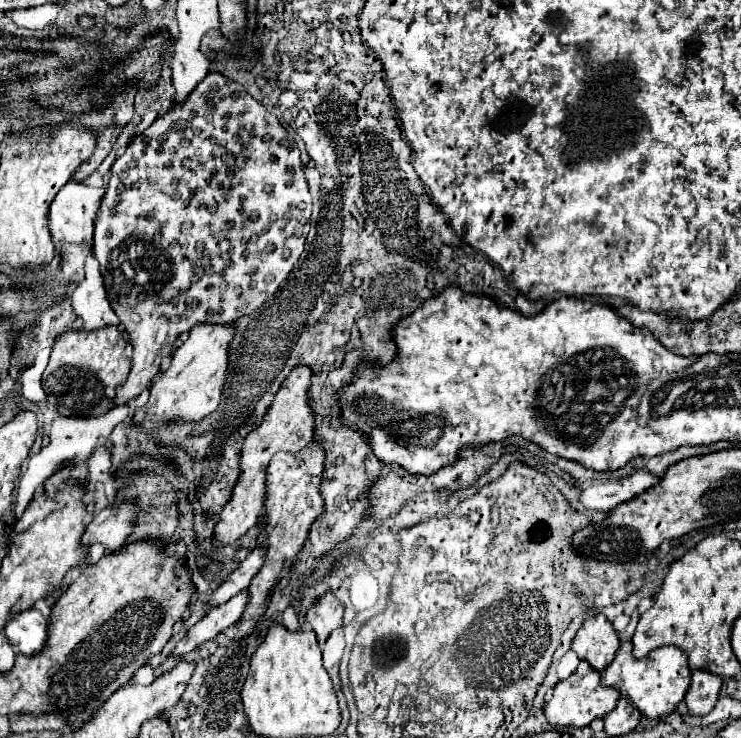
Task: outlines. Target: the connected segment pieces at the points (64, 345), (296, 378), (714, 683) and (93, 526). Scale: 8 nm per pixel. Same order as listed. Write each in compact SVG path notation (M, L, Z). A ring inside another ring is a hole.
M103 327L97 331L67 331L55 339L49 365L43 373L43 389L47 401L61 415L97 417L113 407L115 389L125 383L131 367L131 359L125 355L125 337L119 327ZM85 375L85 379L71 377Z
M309 367L293 369L289 381L285 381L281 391L277 393L273 407L269 409L269 415L265 415L265 421L245 437L241 459L239 459L241 475L233 489L233 497L223 505L219 513L219 521L213 529L215 545L235 543L241 535L245 535L251 527L257 525L261 511L265 509L265 471L273 455L279 451L295 455L313 441L313 411L309 411L309 403L305 399L309 389L309 379L311 379Z
M693 671L685 703L691 715L707 715L719 695L719 677L705 671Z
M123 503L123 505L111 505L99 511L91 523L87 525L81 543L85 547L91 547L95 543L103 545L105 551L113 551L115 547L121 547L127 539L127 535L133 529L133 523L137 519L137 507Z

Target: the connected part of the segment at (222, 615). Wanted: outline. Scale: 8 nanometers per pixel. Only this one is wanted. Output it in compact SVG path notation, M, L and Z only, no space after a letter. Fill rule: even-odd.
M243 591L241 595L235 595L233 599L229 599L229 603L223 603L221 607L213 607L199 623L195 623L189 629L189 633L181 641L177 641L177 645L171 651L171 657L179 659L179 657L191 653L201 643L215 639L229 625L239 621L241 611L245 609L245 603L247 603L247 591Z

